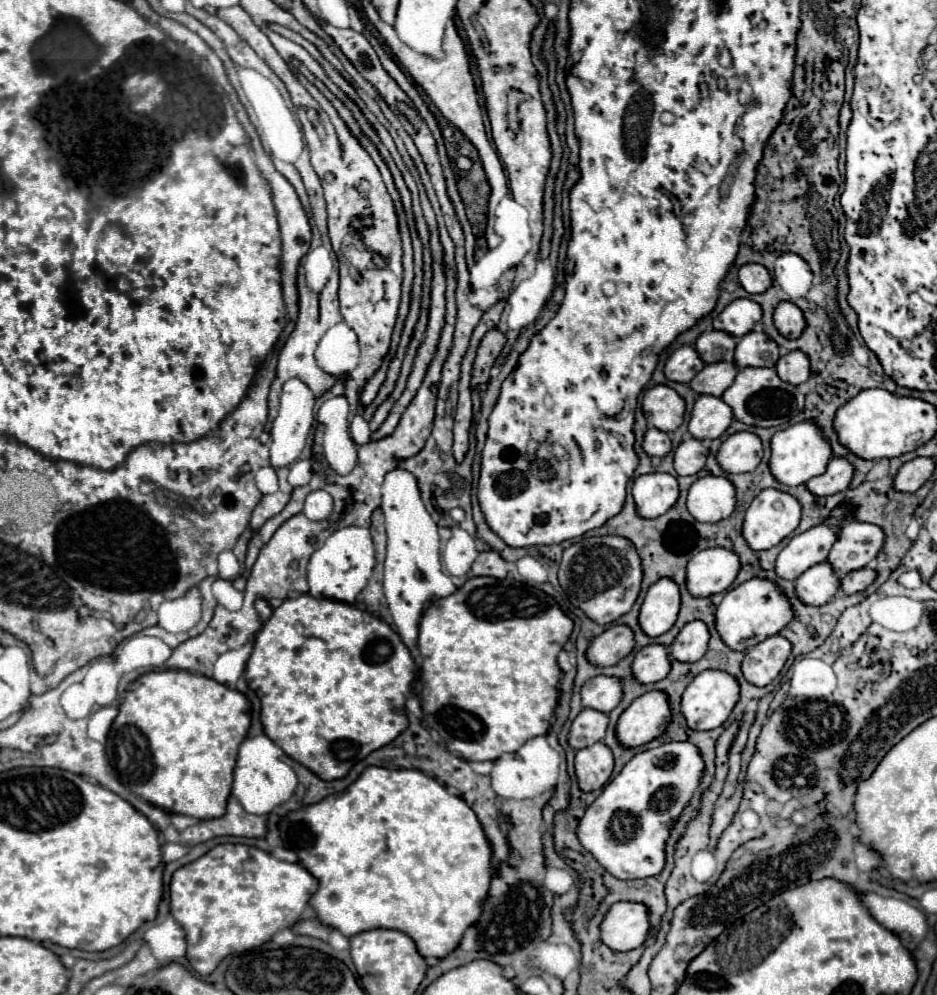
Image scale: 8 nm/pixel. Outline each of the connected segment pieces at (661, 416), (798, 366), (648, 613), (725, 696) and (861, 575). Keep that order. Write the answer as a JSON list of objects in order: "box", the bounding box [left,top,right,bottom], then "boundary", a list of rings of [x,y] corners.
[{"box":[643,385,685,433],"boundary":[[[655,385],[643,397],[643,413],[649,425],[671,433],[685,419],[685,401],[675,389]]]},{"box":[775,351,811,385],"boundary":[[[789,351],[781,355],[775,369],[783,381],[793,385],[801,385],[811,377],[811,363],[803,351]]]},{"box":[639,577,681,637],"boundary":[[[663,577],[663,581],[657,581],[649,587],[647,597],[641,605],[639,613],[639,625],[649,637],[657,637],[667,633],[679,615],[681,605],[681,593],[679,585],[671,581],[671,577]]]},{"box":[681,669,739,729],"boundary":[[[709,669],[699,673],[691,685],[685,689],[683,693],[683,701],[681,701],[681,711],[687,717],[687,723],[691,729],[717,729],[721,727],[727,717],[731,715],[733,707],[739,701],[739,683],[735,681],[735,677],[731,677],[731,673],[723,673],[719,669]]]},{"box":[841,567,875,595],"boundary":[[[863,567],[863,569],[857,569],[855,573],[847,573],[843,579],[841,579],[841,589],[851,595],[851,593],[857,593],[857,591],[865,591],[871,583],[875,581],[875,569],[873,567]]]}]

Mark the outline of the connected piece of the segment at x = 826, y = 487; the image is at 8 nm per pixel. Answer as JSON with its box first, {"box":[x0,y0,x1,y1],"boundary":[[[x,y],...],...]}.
{"box":[807,457,853,497],"boundary":[[[833,457],[827,465],[827,471],[819,477],[813,477],[807,481],[807,487],[813,495],[825,497],[839,491],[845,491],[853,479],[853,465],[845,457]]]}

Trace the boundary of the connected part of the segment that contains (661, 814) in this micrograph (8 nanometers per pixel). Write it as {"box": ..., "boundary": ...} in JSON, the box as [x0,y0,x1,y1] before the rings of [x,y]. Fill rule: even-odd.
{"box":[577,741,705,879],"boundary":[[[671,741],[637,753],[587,807],[577,829],[581,845],[617,879],[643,879],[661,873],[669,831],[703,777],[705,761],[699,747],[689,741]]]}

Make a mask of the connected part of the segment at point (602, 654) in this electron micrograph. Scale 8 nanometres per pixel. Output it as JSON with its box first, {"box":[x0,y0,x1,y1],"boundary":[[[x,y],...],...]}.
{"box":[587,625,635,667],"boundary":[[[613,625],[591,641],[591,647],[587,649],[587,657],[591,663],[599,667],[607,667],[627,657],[633,651],[633,647],[635,647],[633,629],[627,625]]]}

